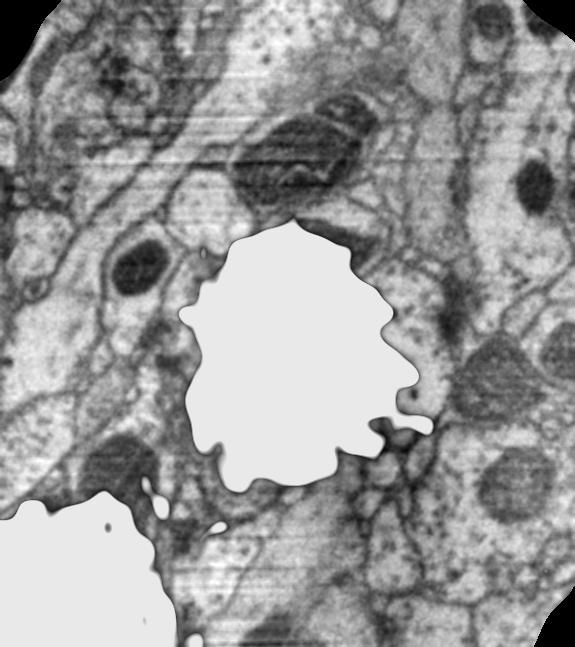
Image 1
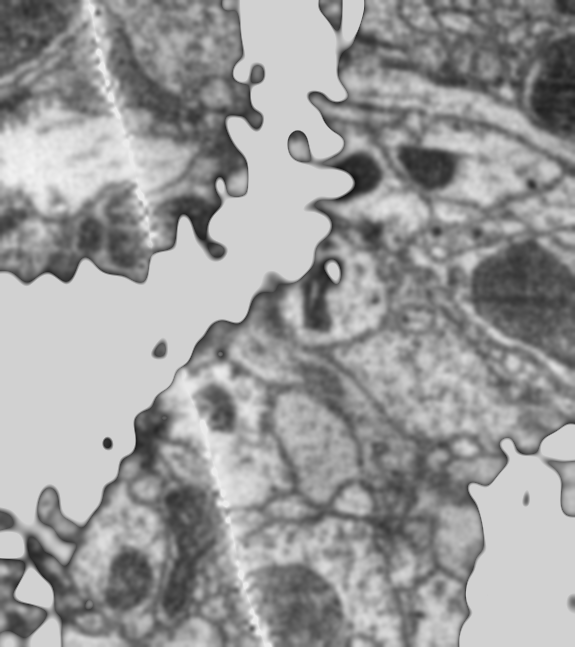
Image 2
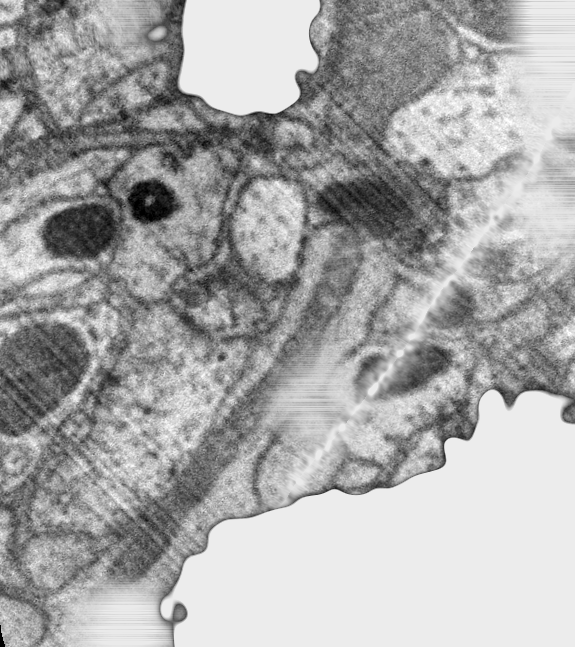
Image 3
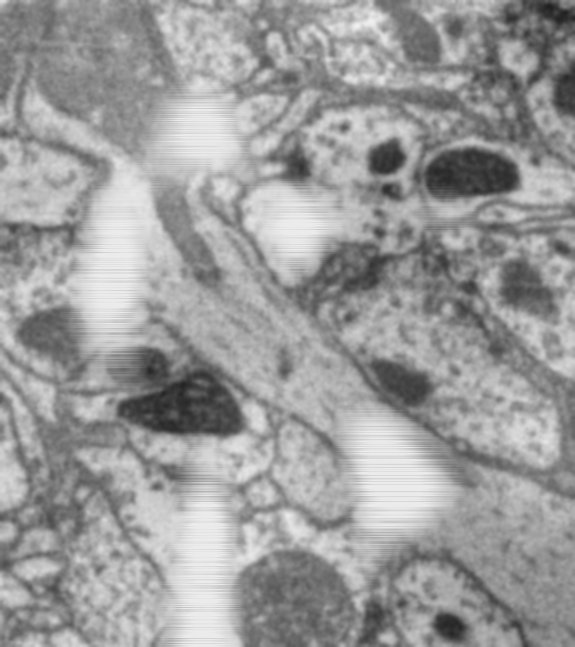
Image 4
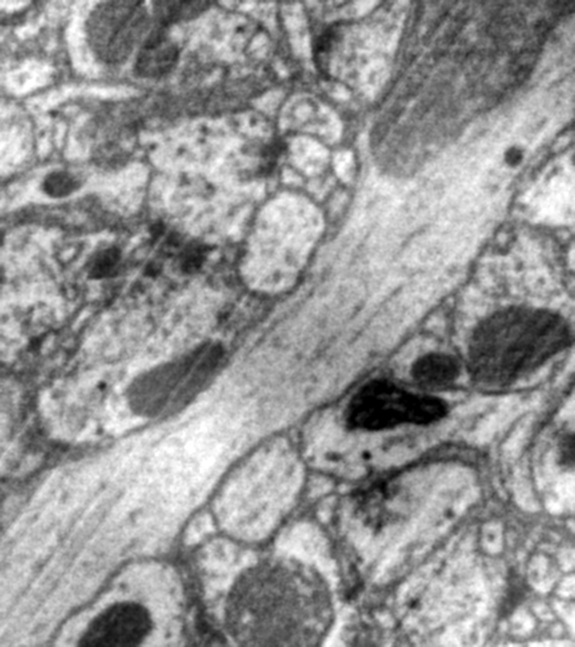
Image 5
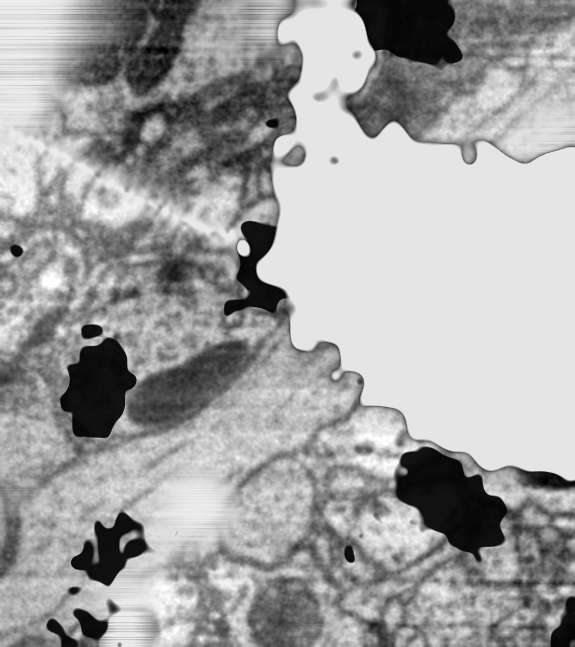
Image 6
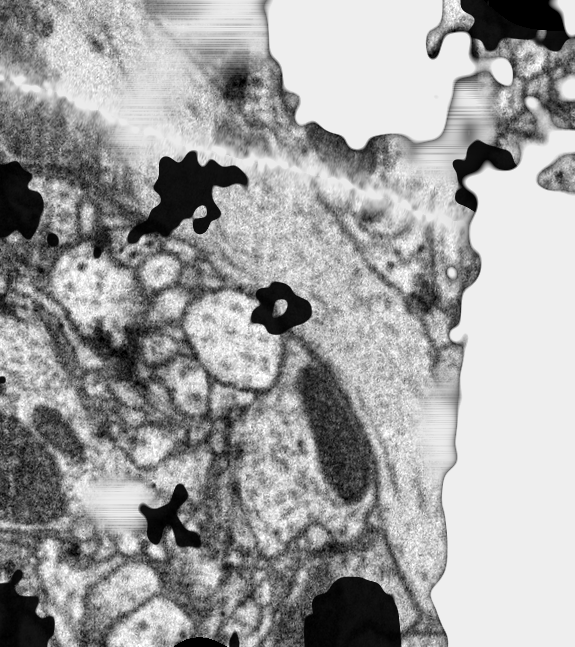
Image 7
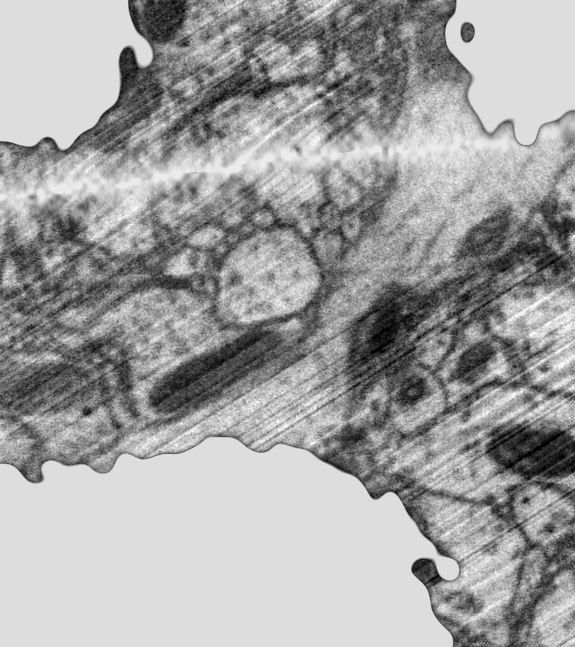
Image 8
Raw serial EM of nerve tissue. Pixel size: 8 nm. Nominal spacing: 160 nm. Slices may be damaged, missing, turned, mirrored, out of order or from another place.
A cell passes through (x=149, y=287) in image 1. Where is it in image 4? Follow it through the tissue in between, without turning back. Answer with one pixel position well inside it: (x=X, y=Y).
(x=358, y=162)

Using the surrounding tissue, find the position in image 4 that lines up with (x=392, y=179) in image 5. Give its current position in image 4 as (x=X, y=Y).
(x=182, y=179)

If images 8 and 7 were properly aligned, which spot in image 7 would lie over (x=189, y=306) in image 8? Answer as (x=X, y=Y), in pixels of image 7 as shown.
(x=265, y=430)

